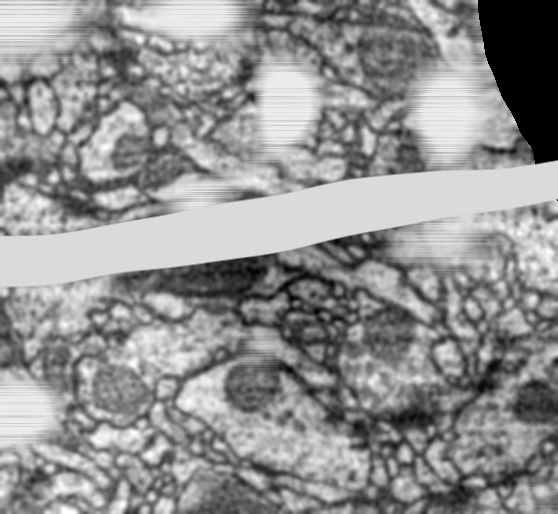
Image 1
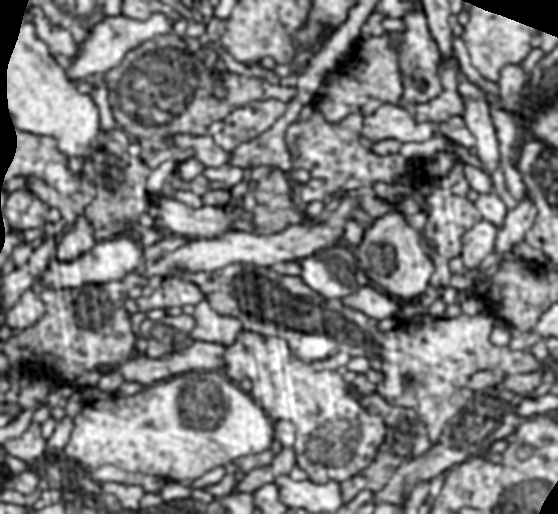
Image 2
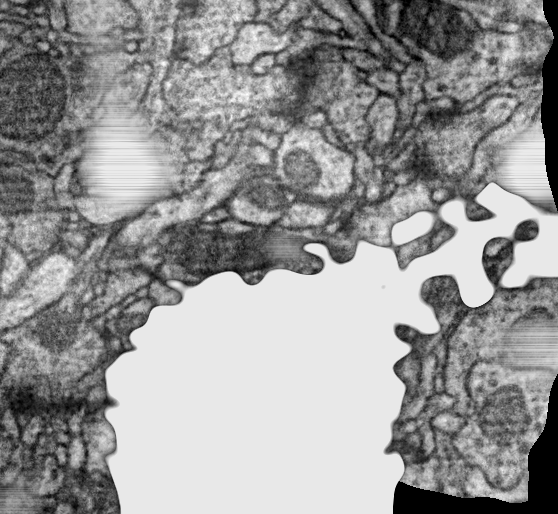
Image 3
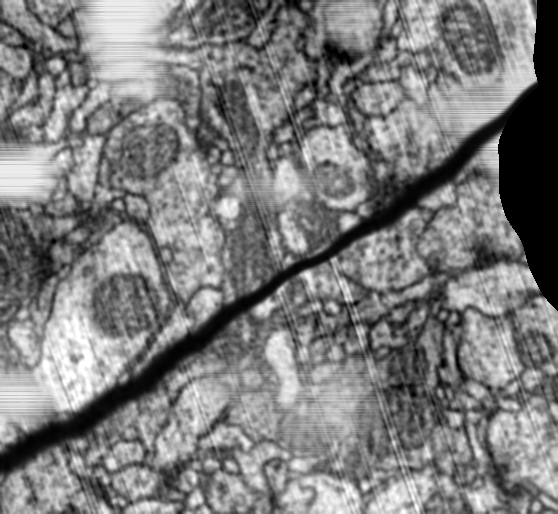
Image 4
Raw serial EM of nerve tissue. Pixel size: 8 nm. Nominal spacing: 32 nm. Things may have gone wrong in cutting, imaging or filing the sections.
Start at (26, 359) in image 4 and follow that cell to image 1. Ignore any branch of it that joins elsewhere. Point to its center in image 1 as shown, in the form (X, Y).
(295, 504)

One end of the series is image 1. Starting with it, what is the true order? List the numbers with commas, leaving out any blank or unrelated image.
1, 2, 3, 4

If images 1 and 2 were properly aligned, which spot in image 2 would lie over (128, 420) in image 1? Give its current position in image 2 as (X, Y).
(311, 474)

